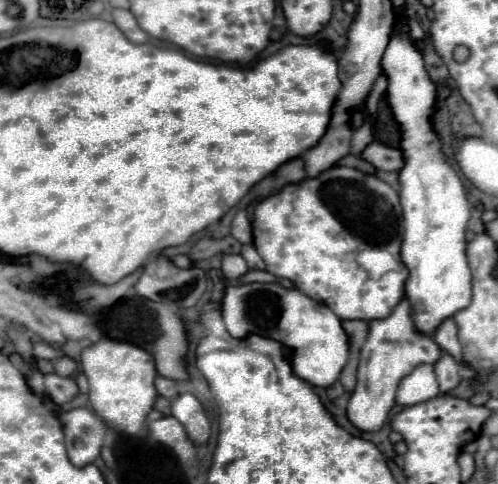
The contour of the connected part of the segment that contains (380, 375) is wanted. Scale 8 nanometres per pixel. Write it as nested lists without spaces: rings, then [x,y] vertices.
[[[407,296],[383,320],[369,322],[369,334],[361,348],[361,362],[357,368],[359,382],[347,404],[347,418],[359,432],[379,432],[387,422],[389,410],[395,404],[395,390],[403,376],[419,364],[435,364],[441,356],[439,346],[429,334],[421,334],[411,318]]]

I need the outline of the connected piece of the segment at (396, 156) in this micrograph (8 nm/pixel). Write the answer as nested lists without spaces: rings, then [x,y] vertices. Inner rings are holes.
[[[371,142],[365,146],[365,150],[361,152],[361,158],[367,160],[369,164],[373,164],[377,170],[399,170],[403,166],[403,158],[401,158],[401,150],[397,148],[389,148],[381,142]]]

